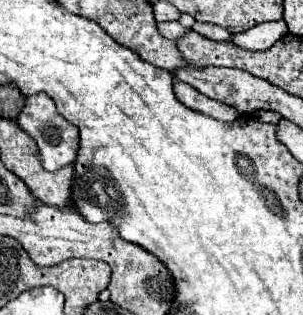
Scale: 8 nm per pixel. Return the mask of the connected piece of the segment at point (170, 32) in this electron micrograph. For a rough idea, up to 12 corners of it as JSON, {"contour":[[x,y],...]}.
{"contour":[[157,23],[163,37],[171,41],[189,31],[179,23]]}

